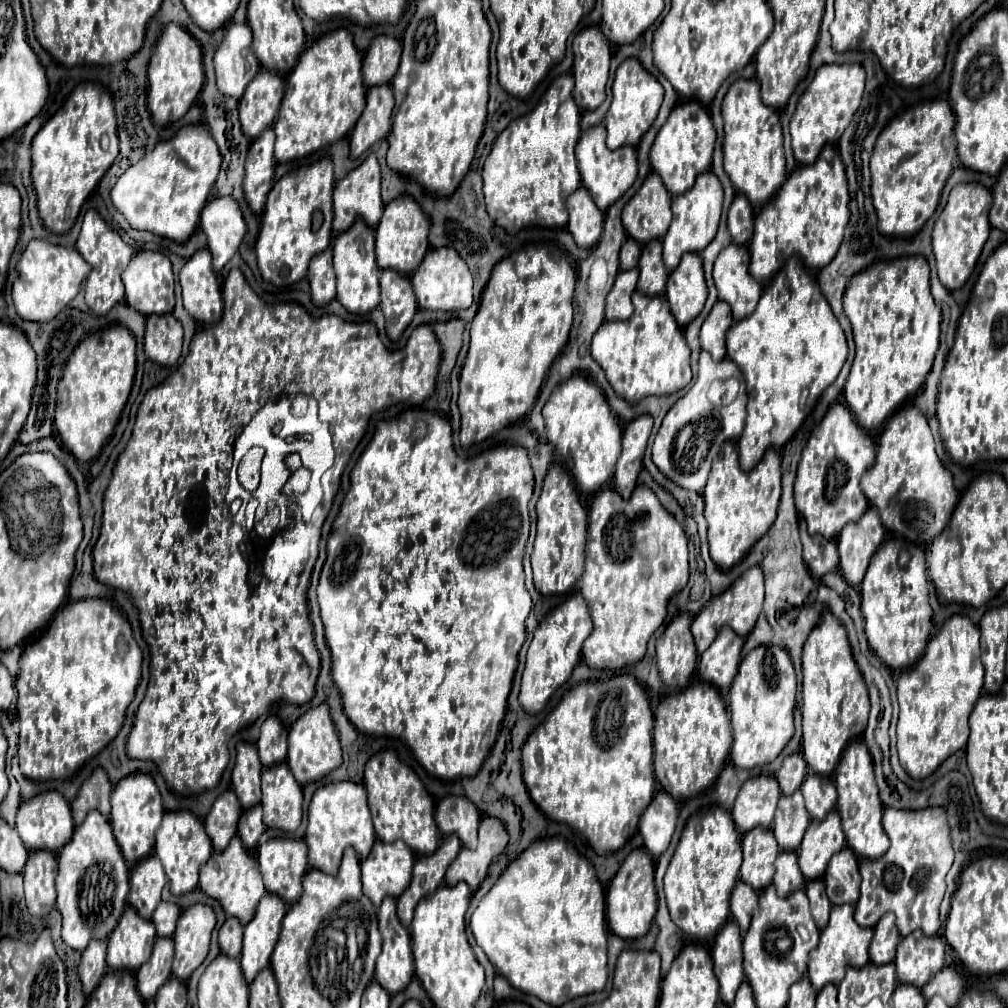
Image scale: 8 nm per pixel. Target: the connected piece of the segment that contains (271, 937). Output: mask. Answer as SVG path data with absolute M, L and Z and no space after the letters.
M266 893L256 909L254 919L244 927L244 947L242 947L242 975L250 983L262 969L268 967L270 955L278 943L282 917L286 915L286 905L280 897Z

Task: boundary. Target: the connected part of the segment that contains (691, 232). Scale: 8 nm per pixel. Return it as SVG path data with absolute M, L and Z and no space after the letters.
M712 171L702 173L696 179L694 187L688 189L684 195L672 197L674 219L672 219L672 225L670 225L664 241L662 241L666 269L674 271L684 253L700 253L708 247L708 243L714 239L714 235L718 231L718 223L720 223L720 215L722 215L722 201L724 201L722 185Z

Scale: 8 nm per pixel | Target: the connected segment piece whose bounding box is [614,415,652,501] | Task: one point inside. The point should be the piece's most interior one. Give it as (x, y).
(636, 435)

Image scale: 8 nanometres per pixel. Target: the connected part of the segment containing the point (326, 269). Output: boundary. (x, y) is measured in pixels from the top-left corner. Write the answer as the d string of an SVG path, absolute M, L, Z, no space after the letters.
M330 249L314 255L308 269L308 281L310 281L312 303L316 307L322 307L336 297L336 289L334 289L336 281L334 281L334 267L330 261Z

